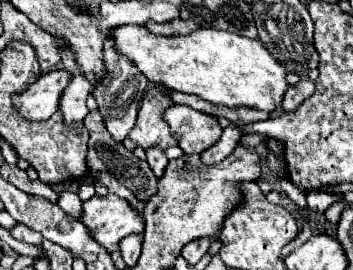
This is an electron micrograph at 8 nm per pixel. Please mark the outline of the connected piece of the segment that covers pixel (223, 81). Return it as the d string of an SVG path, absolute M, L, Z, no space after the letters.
M135 24L113 28L111 40L113 48L127 56L149 82L161 84L167 90L195 94L207 102L229 108L251 106L269 112L281 108L287 90L285 68L269 54L261 40L213 28L199 28L187 36L161 36Z

